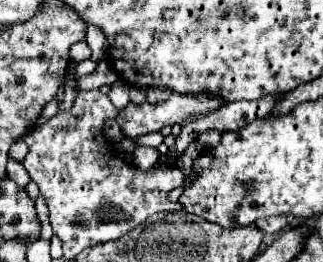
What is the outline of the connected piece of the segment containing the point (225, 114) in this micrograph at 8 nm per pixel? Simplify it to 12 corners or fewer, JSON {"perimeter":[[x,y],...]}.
{"perimeter":[[278,95],[234,101],[194,117],[156,167],[174,167],[204,131],[238,131],[272,111]]}

